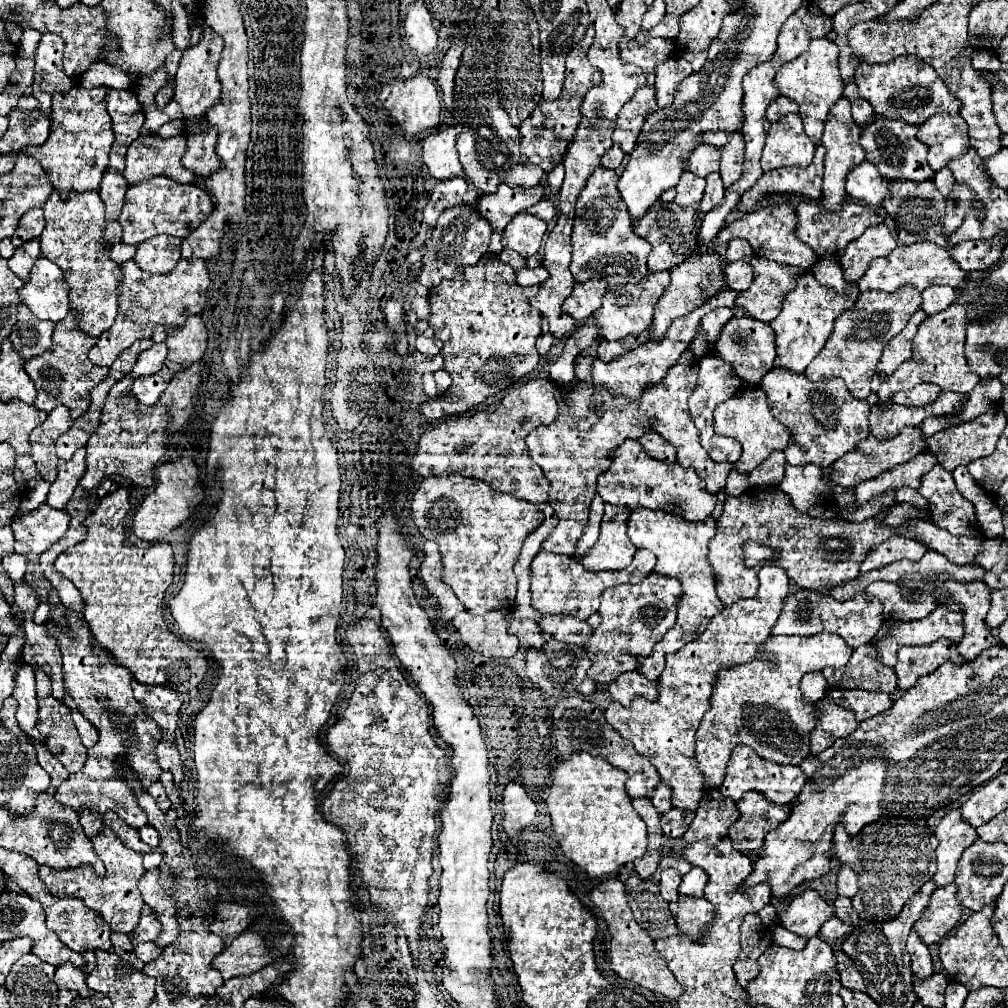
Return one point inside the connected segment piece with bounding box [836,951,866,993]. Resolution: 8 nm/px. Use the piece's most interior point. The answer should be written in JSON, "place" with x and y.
{"place":[850,977]}

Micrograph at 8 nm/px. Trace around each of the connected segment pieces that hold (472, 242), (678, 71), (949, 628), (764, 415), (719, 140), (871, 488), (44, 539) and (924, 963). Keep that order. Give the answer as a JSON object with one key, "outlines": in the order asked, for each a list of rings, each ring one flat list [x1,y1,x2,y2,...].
{"outlines":[[[474,205,448,207,438,217,438,223,436,223,436,227,432,231,430,239,436,239,436,249,432,253,426,253,424,267,422,267,422,273,420,273,418,281,424,287,430,289,430,287,436,287,442,279,456,277,456,265,466,267,466,265,478,263,480,257,488,251,490,235,492,235,490,223,482,215,476,215,476,207]],[[670,57,668,61,660,63,660,67,656,69,656,83,654,83,656,103,660,109,672,103,678,83,688,75,692,75,692,67,684,57]],[[936,607,924,619,914,621,888,621,888,649,880,647,878,655,886,667,896,665,896,653,902,645,928,645,938,639,952,639,960,643,964,635,964,623,960,611,948,611,946,607]],[[744,387,738,395,732,399,720,403,714,411,714,431,724,437,738,439,742,443,742,455,736,463,736,469,740,473,750,473,754,467,758,467,772,451,784,451,790,441,790,431,782,423,778,423,770,409,768,399,760,387]],[[708,131,708,135,702,135,702,139,708,145,724,147,724,143,728,143,728,133,724,133,724,131]],[[924,451,924,453,916,455,912,461,896,465,896,467,880,473,876,479,860,483,856,487,856,493,854,493,856,503,862,505,874,495,880,495,884,491,896,491,904,485,908,485,912,489,918,489,920,481,922,481,922,475,926,475,934,465,936,465,936,457,928,451]],[[46,503,36,511,22,515,12,523,12,531,16,537,14,549,16,553,28,557,28,573,38,571,38,557,52,547,60,537,64,537,68,529,68,515,64,509,52,509]],[[912,929,912,933,908,935,906,949,908,949,908,953,912,955,912,971,914,971,914,975,920,977,920,979,930,977,930,975,934,973,934,967,932,967,932,955,930,955,928,945,916,935,914,929]]]}

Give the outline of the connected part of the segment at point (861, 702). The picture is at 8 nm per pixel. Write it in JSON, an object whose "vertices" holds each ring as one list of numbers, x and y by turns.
{"vertices":[[836,688,830,690,827,695,836,705,854,711,856,721,866,721,892,707,892,699,888,693]]}

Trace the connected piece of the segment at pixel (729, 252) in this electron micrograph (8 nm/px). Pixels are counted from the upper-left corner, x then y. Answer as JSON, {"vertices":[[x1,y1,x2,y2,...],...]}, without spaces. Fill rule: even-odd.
{"vertices":[[732,239,726,249,726,259,728,261,750,261,752,259,752,247,746,239]]}

